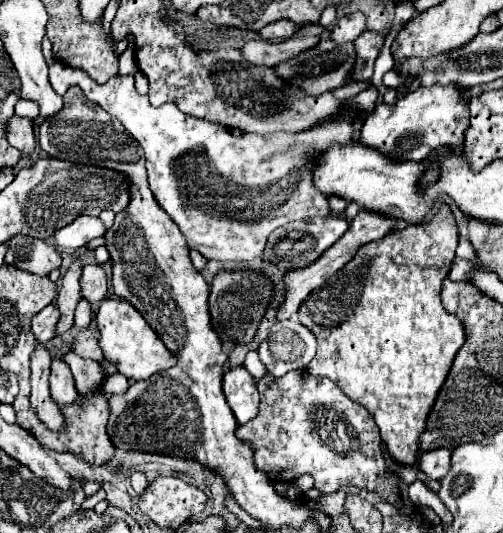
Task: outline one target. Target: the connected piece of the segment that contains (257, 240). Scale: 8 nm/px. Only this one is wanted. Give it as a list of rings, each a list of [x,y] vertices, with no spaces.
[[[56,62],[49,66],[48,78],[58,94],[64,94],[72,84],[78,84],[90,102],[102,106],[110,116],[116,116],[122,122],[122,126],[144,148],[148,182],[156,202],[180,228],[188,248],[200,252],[206,260],[216,262],[250,262],[262,254],[266,238],[278,226],[292,220],[328,216],[330,206],[326,196],[320,196],[320,190],[312,184],[312,168],[316,168],[320,152],[326,152],[332,144],[344,146],[352,140],[352,134],[356,132],[356,116],[366,118],[374,110],[378,98],[378,88],[370,84],[358,96],[344,102],[344,112],[340,112],[340,116],[332,116],[332,120],[324,120],[324,124],[316,124],[316,128],[310,128],[308,132],[274,132],[268,136],[244,134],[242,138],[236,138],[226,126],[192,118],[180,112],[180,108],[176,108],[172,102],[164,104],[162,108],[154,108],[148,96],[136,94],[134,76],[116,76],[98,86],[94,80],[88,80],[86,72]]]

